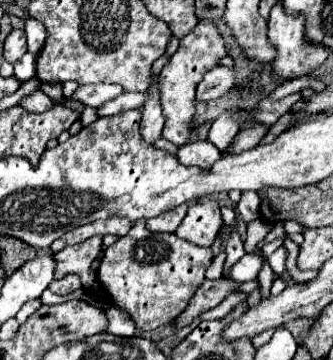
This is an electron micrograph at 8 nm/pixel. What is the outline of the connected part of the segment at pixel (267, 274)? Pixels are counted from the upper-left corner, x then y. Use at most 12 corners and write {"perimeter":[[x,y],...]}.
{"perimeter":[[269,263],[257,279],[261,285],[262,299],[269,298],[273,269]]}

